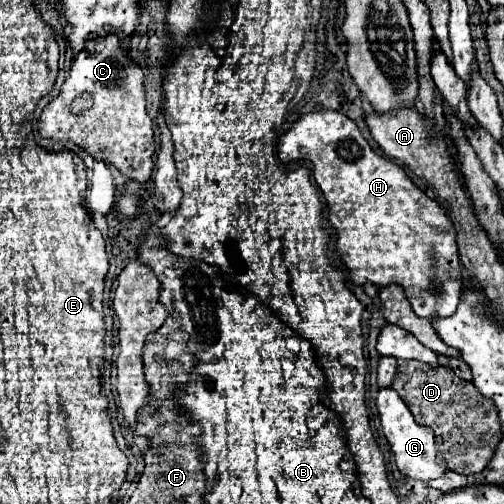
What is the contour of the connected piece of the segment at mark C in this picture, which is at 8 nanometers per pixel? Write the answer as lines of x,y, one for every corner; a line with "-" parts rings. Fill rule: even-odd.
118,35
88,39
84,49
72,59
70,73
60,87
56,99
52,99
38,119
42,137
54,141
72,141
88,151
94,159
102,159
120,169
134,181
146,181
152,173
152,155
156,151
152,119
146,113
144,97
144,71
120,45
-
82,95
92,95
92,107
80,115
70,111
72,101

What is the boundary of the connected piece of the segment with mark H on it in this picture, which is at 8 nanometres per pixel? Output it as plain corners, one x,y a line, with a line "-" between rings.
338,111
308,113
280,137
278,157
282,163
290,163
292,159
308,159
314,163
314,179
326,197
330,207
330,223
338,233
340,259
350,269
356,285
374,283
378,287
386,287
390,283
398,283
406,289
414,313
424,319
450,317
456,311
462,299
464,279
452,219
442,205
420,191
398,165
376,155
354,121

